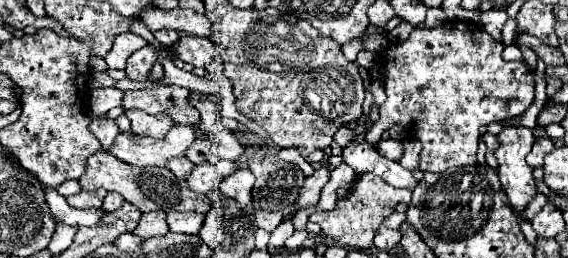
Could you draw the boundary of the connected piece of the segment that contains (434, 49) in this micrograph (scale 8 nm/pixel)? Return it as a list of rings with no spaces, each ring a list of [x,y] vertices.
[[[446,21],[444,25],[436,27],[436,29],[414,29],[410,33],[410,37],[406,41],[400,41],[400,43],[392,43],[386,47],[386,51],[382,53],[382,59],[384,59],[384,89],[386,89],[386,103],[380,107],[380,117],[376,123],[370,125],[368,133],[366,133],[366,141],[370,145],[376,145],[382,137],[382,133],[392,127],[392,125],[402,125],[406,129],[408,135],[416,137],[420,143],[422,143],[422,153],[420,153],[420,169],[422,171],[434,171],[434,173],[440,173],[440,171],[446,171],[450,167],[476,167],[476,151],[478,151],[478,143],[480,143],[480,127],[488,125],[488,123],[494,123],[494,121],[502,121],[506,117],[512,117],[512,115],[520,115],[524,113],[530,103],[534,101],[534,77],[532,77],[532,71],[526,67],[524,61],[504,61],[502,59],[502,51],[504,51],[504,45],[500,41],[496,41],[492,35],[488,35],[486,31],[481,29],[476,23],[469,23],[464,25],[462,21]]]

